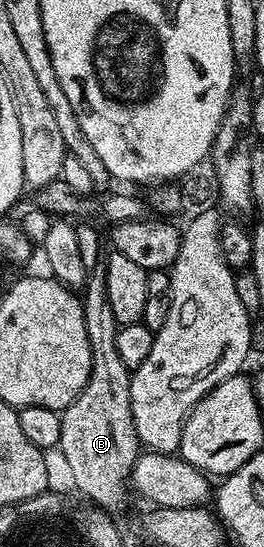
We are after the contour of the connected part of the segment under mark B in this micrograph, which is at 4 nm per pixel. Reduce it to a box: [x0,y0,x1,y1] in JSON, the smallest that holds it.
[58,259,141,511]

